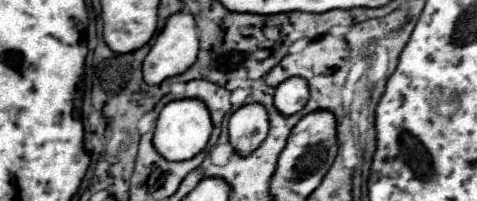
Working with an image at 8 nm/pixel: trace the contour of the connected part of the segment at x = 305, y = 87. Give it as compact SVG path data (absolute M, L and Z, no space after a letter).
M291 76L285 82L281 82L281 86L277 86L275 106L285 116L303 110L307 100L309 100L309 84L301 76Z

